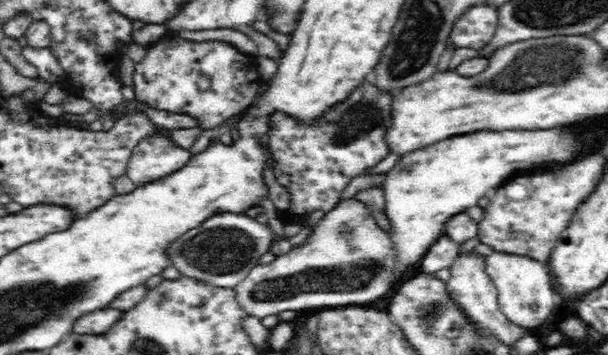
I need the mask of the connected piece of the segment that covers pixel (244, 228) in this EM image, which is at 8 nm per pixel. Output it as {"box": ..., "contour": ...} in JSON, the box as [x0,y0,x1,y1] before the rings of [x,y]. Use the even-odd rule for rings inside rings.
{"box":[163,212,275,288],"contour":[[[226,212],[206,218],[200,226],[184,232],[180,238],[170,241],[163,252],[168,265],[178,270],[180,277],[235,288],[258,266],[258,257],[270,250],[275,236],[269,226],[259,224],[254,218],[243,213]]]}

